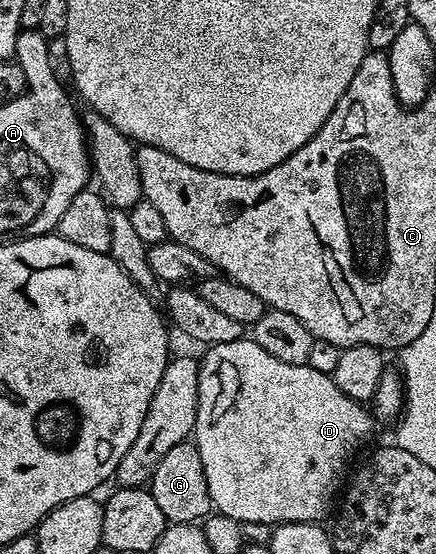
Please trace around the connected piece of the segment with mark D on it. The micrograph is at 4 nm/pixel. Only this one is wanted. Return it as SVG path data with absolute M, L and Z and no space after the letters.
M240 337L235 342L229 342L228 344L216 344L209 347L205 351L206 355L201 355L198 364L198 407L196 408L196 424L194 425L194 432L192 435L192 441L194 447L200 452L200 460L204 463L204 480L208 480L208 492L210 493L211 507L217 513L228 516L232 520L243 524L249 524L249 522L259 522L260 525L266 526L265 528L273 528L278 525L279 522L318 522L321 519L321 514L325 512L326 505L334 498L334 489L338 486L338 477L342 474L342 469L346 466L346 461L354 454L354 449L362 442L362 437L370 430L370 422L372 423L372 414L369 409L363 403L352 400L348 396L344 396L344 392L340 392L340 388L336 388L333 377L324 372L316 372L316 368L311 366L297 366L296 364L284 364L284 360L276 360L276 356L268 356L268 352L264 352L264 348L260 348L260 344L256 344L252 340L247 340L245 337Z

